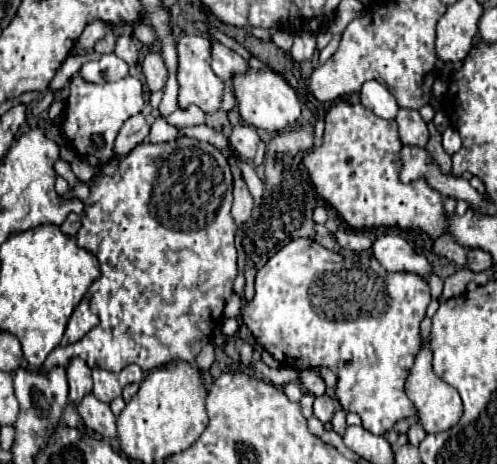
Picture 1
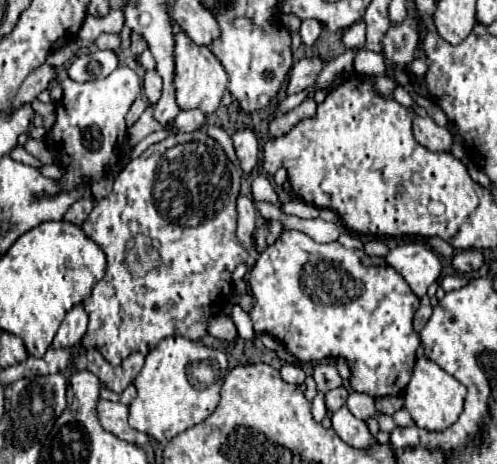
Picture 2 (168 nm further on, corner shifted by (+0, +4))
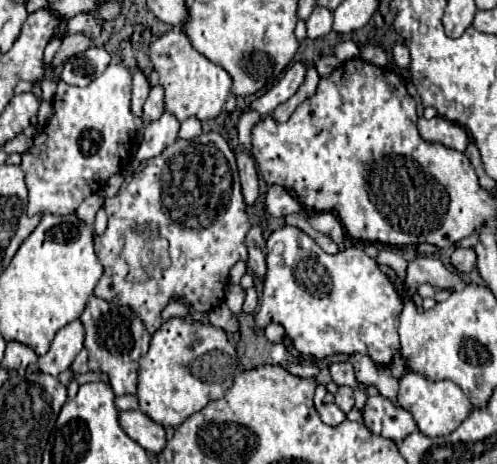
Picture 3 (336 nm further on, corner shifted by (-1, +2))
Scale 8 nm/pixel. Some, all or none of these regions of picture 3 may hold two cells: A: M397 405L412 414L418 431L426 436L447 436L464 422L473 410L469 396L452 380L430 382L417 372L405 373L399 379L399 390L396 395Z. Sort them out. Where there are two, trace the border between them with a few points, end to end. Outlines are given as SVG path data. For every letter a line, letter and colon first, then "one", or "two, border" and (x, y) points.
A: one

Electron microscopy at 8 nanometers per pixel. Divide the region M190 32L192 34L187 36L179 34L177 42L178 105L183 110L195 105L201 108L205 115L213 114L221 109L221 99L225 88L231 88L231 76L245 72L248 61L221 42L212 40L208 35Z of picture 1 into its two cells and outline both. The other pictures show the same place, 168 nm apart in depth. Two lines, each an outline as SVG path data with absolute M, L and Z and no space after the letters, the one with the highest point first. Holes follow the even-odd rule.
M195 31L190 32L192 34L187 34L187 36L179 34L177 42L178 105L183 110L195 105L201 108L205 115L213 114L221 109L221 99L225 90L223 79L219 78L211 68L211 44L213 40L208 35Z
M212 41L211 68L219 78L223 79L225 88L231 88L231 76L242 74L247 67L248 61L237 52L227 48L221 42Z

